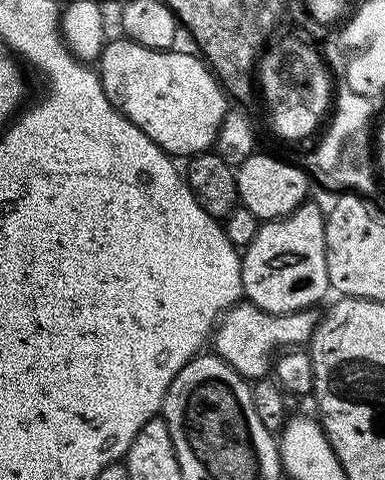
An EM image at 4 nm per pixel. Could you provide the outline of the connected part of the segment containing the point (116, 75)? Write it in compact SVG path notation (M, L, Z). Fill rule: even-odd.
M117 36L105 45L98 59L100 83L108 99L169 156L211 151L218 128L230 109L229 99L215 74L192 54L183 54L180 48L151 50Z

